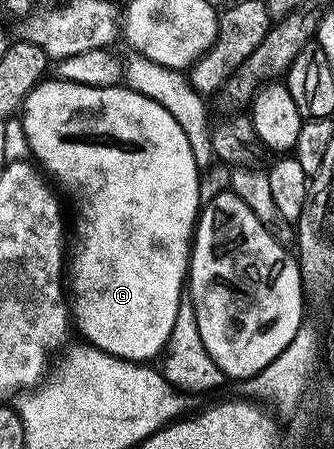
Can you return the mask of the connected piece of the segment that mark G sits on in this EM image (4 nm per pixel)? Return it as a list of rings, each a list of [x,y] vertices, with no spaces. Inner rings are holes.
[[[49,77],[44,81],[37,84],[33,91],[26,97],[23,104],[23,110],[20,112],[21,127],[25,130],[25,139],[29,142],[29,151],[34,155],[32,158],[36,160],[38,164],[47,172],[48,178],[52,180],[54,184],[62,192],[63,190],[69,194],[69,199],[73,202],[73,219],[71,215],[71,254],[67,259],[67,299],[71,304],[71,315],[75,320],[75,327],[81,330],[81,335],[86,344],[90,347],[97,347],[103,353],[115,356],[116,359],[128,359],[130,363],[145,363],[146,361],[153,361],[153,358],[157,354],[160,356],[162,352],[166,350],[169,338],[171,337],[172,329],[175,326],[176,317],[179,314],[180,303],[183,298],[183,292],[187,287],[187,276],[189,274],[189,253],[191,250],[191,244],[193,242],[193,232],[197,226],[197,217],[203,206],[203,198],[201,199],[201,179],[199,176],[199,170],[195,163],[195,157],[192,156],[190,142],[187,141],[187,136],[183,133],[183,130],[179,127],[174,117],[171,117],[171,113],[163,107],[163,105],[157,104],[149,97],[140,95],[137,91],[133,91],[132,88],[126,85],[116,85],[112,87],[92,87],[91,85],[72,83],[69,80],[60,79],[58,77]]]

